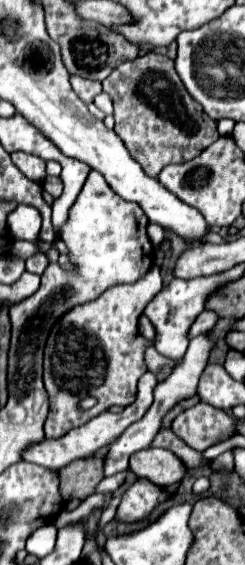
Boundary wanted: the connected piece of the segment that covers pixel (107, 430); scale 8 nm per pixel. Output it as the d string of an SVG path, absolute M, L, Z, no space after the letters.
M146 372L140 382L138 382L138 394L134 404L130 404L128 408L124 408L120 414L112 414L112 412L102 412L98 416L94 416L92 420L88 420L86 424L68 430L64 436L60 438L44 438L36 444L30 444L24 452L22 452L22 460L38 464L46 470L56 470L62 468L64 464L80 458L80 456L88 456L88 452L96 452L96 448L102 448L106 444L112 444L116 438L120 438L124 434L124 428L128 428L130 424L134 424L136 420L140 420L144 416L144 412L152 406L152 392L156 388L156 376L152 372Z

